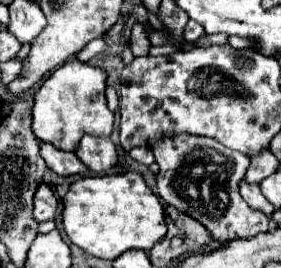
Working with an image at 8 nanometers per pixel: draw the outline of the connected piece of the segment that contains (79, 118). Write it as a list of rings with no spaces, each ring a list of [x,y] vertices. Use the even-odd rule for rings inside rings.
[[[67,60],[59,66],[35,92],[35,102],[31,108],[33,114],[33,134],[41,142],[49,142],[59,150],[75,150],[79,138],[85,134],[91,136],[109,136],[113,130],[113,112],[107,108],[105,100],[105,70],[91,66],[79,60]]]

